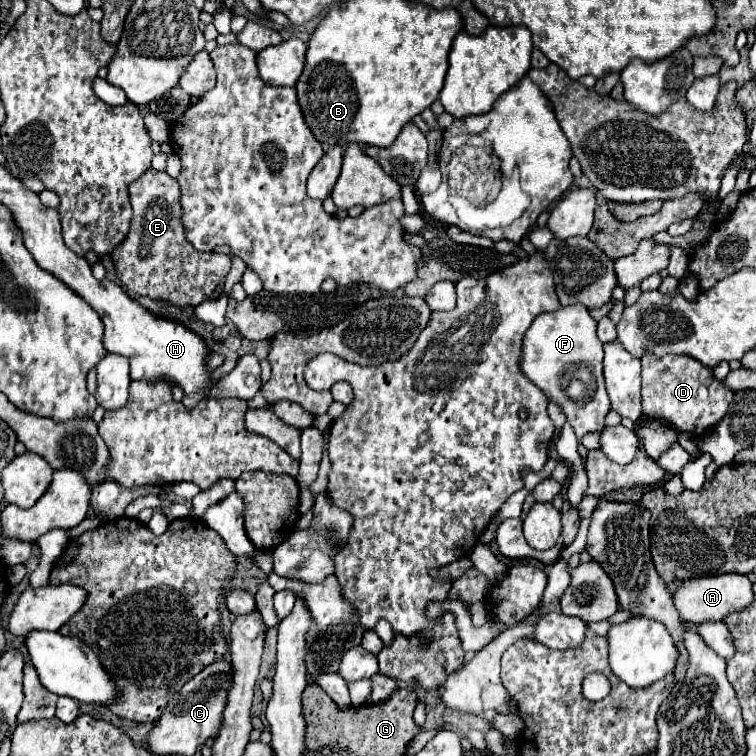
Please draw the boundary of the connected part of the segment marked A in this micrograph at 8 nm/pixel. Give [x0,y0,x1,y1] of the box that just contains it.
[673,575,753,625]

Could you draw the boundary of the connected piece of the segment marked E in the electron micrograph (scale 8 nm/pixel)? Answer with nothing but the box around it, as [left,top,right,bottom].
[111,169,231,309]

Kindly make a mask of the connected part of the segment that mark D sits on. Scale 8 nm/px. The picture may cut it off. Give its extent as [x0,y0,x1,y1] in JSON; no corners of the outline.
[641,353,733,439]

